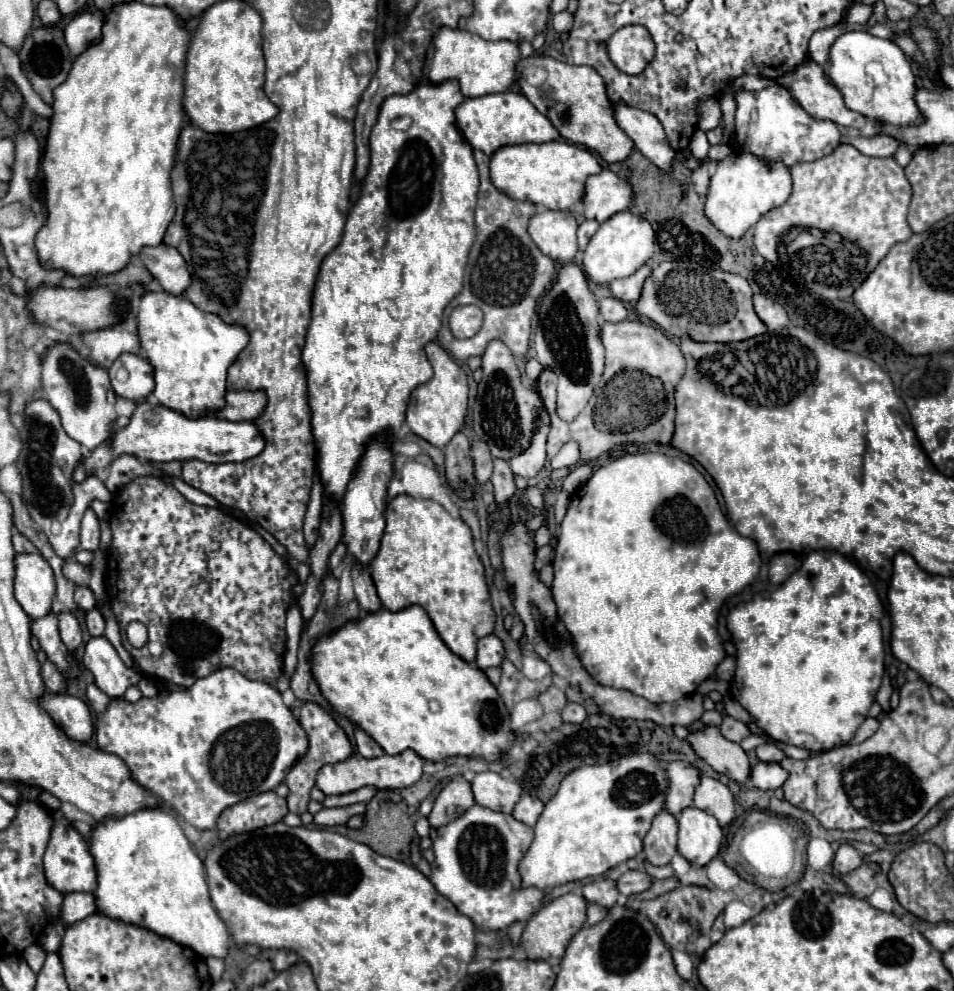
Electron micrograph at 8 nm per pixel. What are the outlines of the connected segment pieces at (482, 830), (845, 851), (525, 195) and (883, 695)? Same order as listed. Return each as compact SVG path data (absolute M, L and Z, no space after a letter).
M472 805L462 817L438 827L438 837L432 845L436 859L432 863L430 881L460 913L472 919L478 931L484 929L482 933L502 931L514 921L528 921L528 917L540 909L546 895L544 889L522 887L520 881L518 863L532 839L534 829L530 825L516 821L512 815Z
M848 843L840 845L840 849L836 851L836 857L834 857L834 863L832 863L834 871L836 873L848 873L860 865L862 865L862 855Z
M566 141L508 145L490 157L490 177L498 189L510 193L510 197L518 197L520 201L558 211L568 211L572 205L582 201L586 179L600 171L602 167L598 159L588 149Z
M885 672L883 678L882 678L882 683L879 688L879 690L876 693L876 701L880 704L882 707L883 711L887 714L888 710L888 698L890 700L890 696L893 691L893 686L891 684L890 677L887 672Z

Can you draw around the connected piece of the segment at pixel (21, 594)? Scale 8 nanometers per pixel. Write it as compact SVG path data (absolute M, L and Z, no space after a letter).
M16 555L14 595L26 615L36 621L52 611L56 581L50 565L42 555Z

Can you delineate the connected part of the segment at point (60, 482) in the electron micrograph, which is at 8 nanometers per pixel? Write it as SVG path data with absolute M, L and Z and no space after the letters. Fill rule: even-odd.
M48 401L28 403L24 411L24 419L26 419L26 427L20 431L22 451L16 461L22 475L22 497L26 501L30 517L46 533L54 551L60 557L68 557L80 543L80 537L78 537L80 529L76 531L76 527L80 527L80 521L86 509L90 507L90 503L96 499L100 499L102 503L110 503L114 495L106 489L106 485L95 474L88 475L82 483L72 483L72 473L84 459L84 451L82 451L82 445L66 437L60 425L60 417L58 413L54 413ZM62 527L66 527L70 533L62 531Z

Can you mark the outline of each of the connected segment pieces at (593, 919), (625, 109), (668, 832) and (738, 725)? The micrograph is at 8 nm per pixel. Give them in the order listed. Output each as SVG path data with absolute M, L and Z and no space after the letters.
M588 905L588 909L586 909L586 921L590 925L594 925L594 923L602 921L606 917L606 913L608 913L608 909L602 909L600 905Z
M612 103L612 109L614 121L632 139L634 147L656 167L670 171L676 151L670 149L662 123L652 113L630 107L626 103Z
M660 811L652 821L648 835L644 837L646 861L650 861L652 865L668 865L676 855L676 833L676 817L668 811Z
M724 717L722 725L720 725L720 733L722 733L728 741L740 743L744 737L750 735L750 729L748 729L742 721L738 721L738 719L734 719L734 717Z

